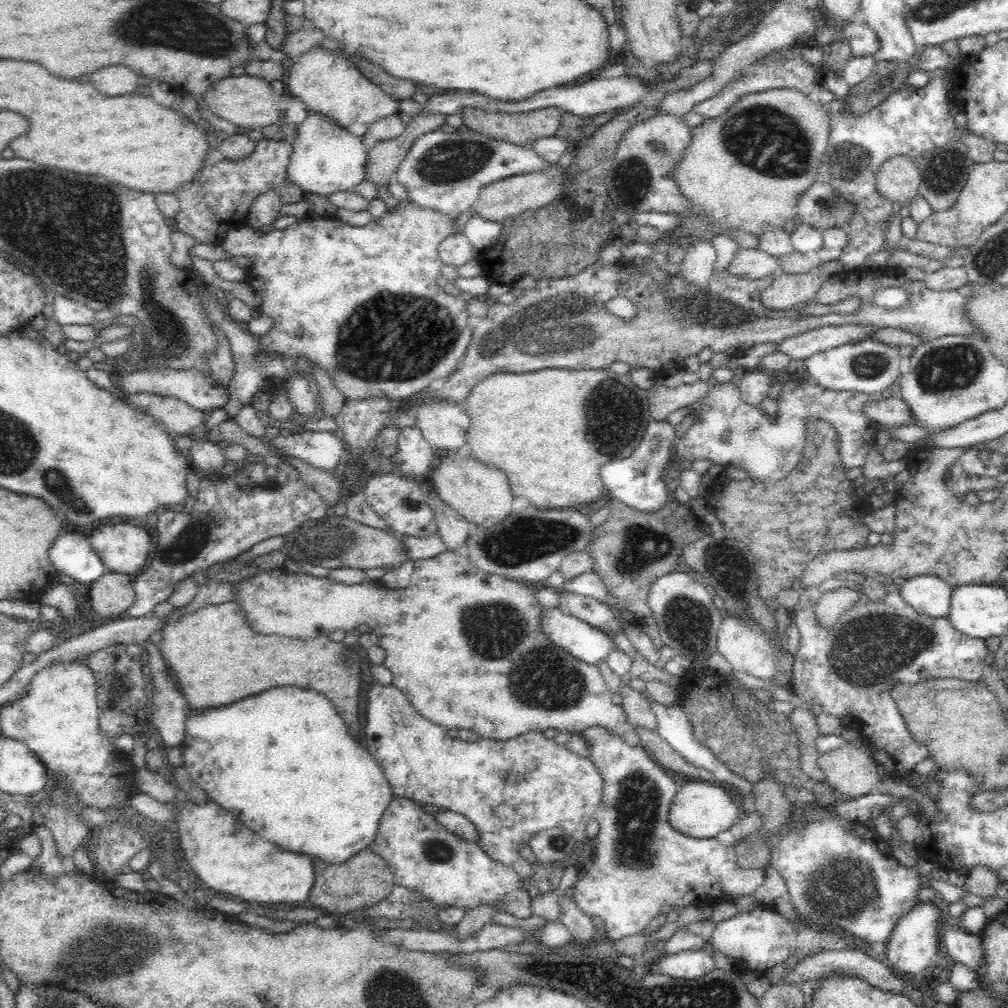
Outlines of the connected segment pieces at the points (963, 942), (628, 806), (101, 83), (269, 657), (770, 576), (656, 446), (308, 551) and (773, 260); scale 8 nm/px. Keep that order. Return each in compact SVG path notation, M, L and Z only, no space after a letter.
M946 925L942 934L942 944L956 963L968 966L970 970L978 970L984 963L984 948L978 934L972 935Z
M604 727L584 728L584 730L580 730L580 732L578 732L578 735L580 735L582 739L586 739L586 743L588 743L588 747L590 747L590 754L588 754L588 756L592 759L592 762L596 765L598 772L600 772L604 779L604 790L600 806L595 812L595 820L600 825L600 832L595 837L596 856L594 856L592 866L590 866L590 868L586 868L584 878L582 878L582 880L578 880L573 898L577 906L580 907L580 909L584 912L584 914L588 915L588 917L600 917L604 920L604 923L606 923L606 936L613 941L616 941L620 940L620 938L625 938L626 936L640 934L661 912L667 914L673 908L676 908L676 910L680 909L681 911L688 906L705 908L712 904L721 902L733 903L736 898L740 898L742 896L754 896L756 890L759 890L759 888L762 887L766 880L764 869L738 867L738 865L736 865L737 854L734 847L722 845L717 838L692 838L676 831L676 829L673 829L670 826L670 823L668 822L668 814L671 802L677 791L676 784L674 783L672 776L663 771L663 766L644 747L641 745L638 745L637 747L630 746L628 743L625 743L621 737L610 733L610 731Z
M110 66L102 68L90 76L86 76L86 82L92 82L94 88L106 96L122 96L128 92L134 92L136 86L143 82L141 76L136 76L126 66Z
M234 601L222 604L211 604L199 608L196 612L184 615L176 622L164 625L158 643L161 661L166 663L175 686L186 698L187 711L199 713L206 708L220 708L226 704L242 700L250 694L264 692L268 688L295 686L315 690L328 697L336 707L338 715L352 736L360 732L358 720L358 702L360 702L360 656L356 650L347 648L341 642L330 638L314 638L314 640L296 640L276 635L260 635L256 633L244 617L244 611Z
M808 420L806 422L806 446L803 453L802 461L785 477L776 483L762 483L757 479L751 479L748 477L742 481L736 480L724 480L722 478L722 482L720 480L716 480L718 482L718 486L720 486L720 490L718 490L718 494L716 494L716 482L714 482L714 492L712 492L712 506L714 506L714 514L716 514L717 520L719 520L722 524L723 531L720 536L724 536L725 538L730 538L733 540L738 540L742 542L754 555L754 568L756 569L756 576L758 577L758 592L760 592L760 597L764 600L768 600L766 603L771 603L774 601L778 593L784 589L796 589L799 591L801 576L808 568L808 564L810 564L811 560L814 560L818 555L834 552L834 551L842 551L846 552L848 550L862 550L862 548L866 548L868 546L867 537L871 533L868 527L858 526L856 524L857 516L864 516L868 513L869 507L866 503L865 499L860 501L859 499L850 499L848 494L852 492L852 484L848 480L846 480L845 472L847 471L841 462L841 454L839 452L839 444L840 441L837 437L837 432L835 429L828 423L823 422L822 420Z
M667 420L648 424L648 430L640 445L636 447L632 456L628 458L610 460L602 466L601 479L605 484L607 497L618 499L622 504L643 510L654 512L660 510L666 504L668 491L664 483L663 474L674 456L672 448L677 428L673 428Z
M330 513L318 520L304 521L287 536L288 542L281 548L282 552L286 552L290 559L310 566L324 566L328 569L348 567L364 570L382 567L390 570L401 567L408 561L415 562L407 554L401 536L350 520L346 515L338 516Z
M758 247L740 249L727 267L732 274L748 279L761 279L770 275L772 280L784 273L778 258L766 254Z

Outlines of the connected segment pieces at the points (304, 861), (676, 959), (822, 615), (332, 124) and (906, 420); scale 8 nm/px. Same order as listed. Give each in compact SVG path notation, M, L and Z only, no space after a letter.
M188 801L177 818L184 856L210 893L236 896L246 904L252 902L251 907L254 904L291 905L307 901L315 882L310 856L284 852L276 844L262 840L258 834L242 826L229 810L214 802L193 804Z
M684 950L672 955L660 956L662 974L672 978L690 980L698 978L715 968L712 958L701 950Z
M842 587L825 591L814 606L816 623L824 629L833 629L837 620L859 601L860 593L861 591Z
M310 113L293 138L293 151L284 183L294 183L306 193L326 197L334 192L350 191L364 180L367 152L362 137L348 133L336 121L320 113Z
M900 396L872 400L864 406L864 413L870 420L888 428L896 429L905 425L918 425L908 404Z

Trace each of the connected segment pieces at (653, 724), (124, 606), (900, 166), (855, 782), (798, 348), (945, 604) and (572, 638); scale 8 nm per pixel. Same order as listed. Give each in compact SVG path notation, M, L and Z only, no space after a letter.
M624 681L621 684L621 691L618 693L623 698L621 706L625 710L627 721L631 725L642 726L642 728L653 731L657 730L657 716L643 692L632 690L627 681Z
M105 572L90 585L86 593L92 608L107 620L121 618L135 601L130 576L115 572Z
M908 157L889 158L876 173L876 192L888 200L895 209L908 207L917 196L919 169Z
M844 745L821 755L817 761L826 782L846 798L873 792L878 782L875 759L860 747Z
M856 324L821 326L796 336L784 338L784 340L776 343L776 351L788 355L790 360L806 360L809 356L819 352L864 340L874 330L877 328Z
M922 575L906 579L899 591L906 603L926 616L946 617L950 610L953 588L937 576Z
M544 608L541 614L541 627L553 646L564 649L568 654L586 664L598 666L600 662L606 662L616 647L612 635L606 634L599 628L594 628L591 624L577 619L567 612L563 613L559 608Z

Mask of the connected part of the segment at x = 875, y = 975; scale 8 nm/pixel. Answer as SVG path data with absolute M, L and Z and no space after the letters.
M843 947L838 951L822 950L822 952L814 954L814 956L808 956L808 958L800 960L800 962L796 964L796 967L786 974L785 982L800 986L802 982L806 981L815 984L816 981L833 974L850 975L866 979L868 984L872 985L872 987L893 993L900 993L900 990L904 988L904 982L906 982L906 980L900 980L900 976L896 975L883 961L878 962L878 960L873 960L864 954L864 952L861 952L861 950L849 950Z

